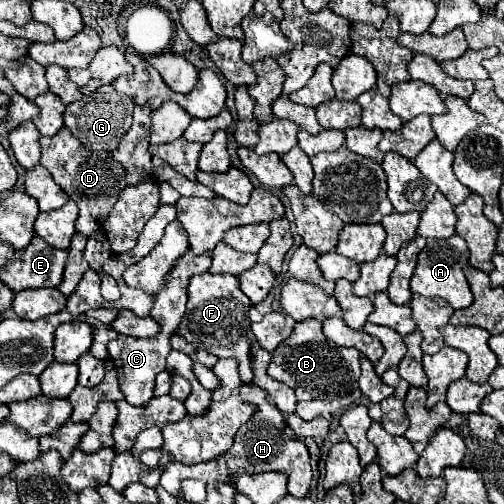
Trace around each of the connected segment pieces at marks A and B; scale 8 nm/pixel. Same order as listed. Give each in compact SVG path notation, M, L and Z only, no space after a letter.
M452 235L448 239L436 239L428 241L426 247L418 255L416 271L412 275L410 287L414 295L422 297L440 297L446 299L456 311L462 307L472 305L472 291L468 287L468 281L464 277L464 265L468 263L468 245L460 235Z
M306 319L296 323L292 335L272 351L268 375L292 387L298 401L340 399L358 389L360 353L356 349L338 347L336 343L328 341L322 333L322 323L318 319Z

